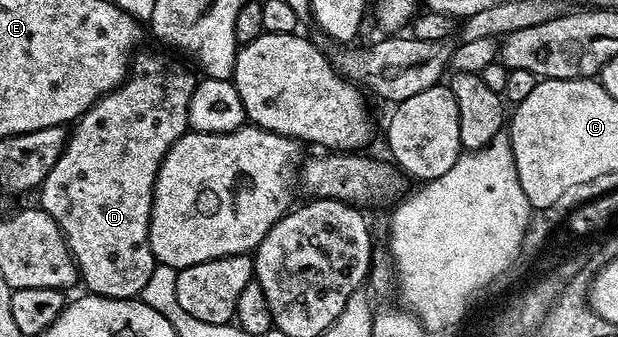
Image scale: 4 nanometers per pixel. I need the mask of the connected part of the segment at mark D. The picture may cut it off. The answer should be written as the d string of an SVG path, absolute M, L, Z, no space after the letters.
M144 51L133 55L128 79L91 104L71 125L68 141L58 162L54 162L50 174L46 174L44 183L38 189L39 207L50 214L60 227L60 233L72 251L79 279L82 284L84 280L88 287L85 289L93 296L115 300L139 297L142 286L146 286L150 274L154 274L156 269L156 259L150 250L154 182L170 146L174 146L174 142L189 131L190 98L198 83L197 73L187 63L179 64L168 56Z

